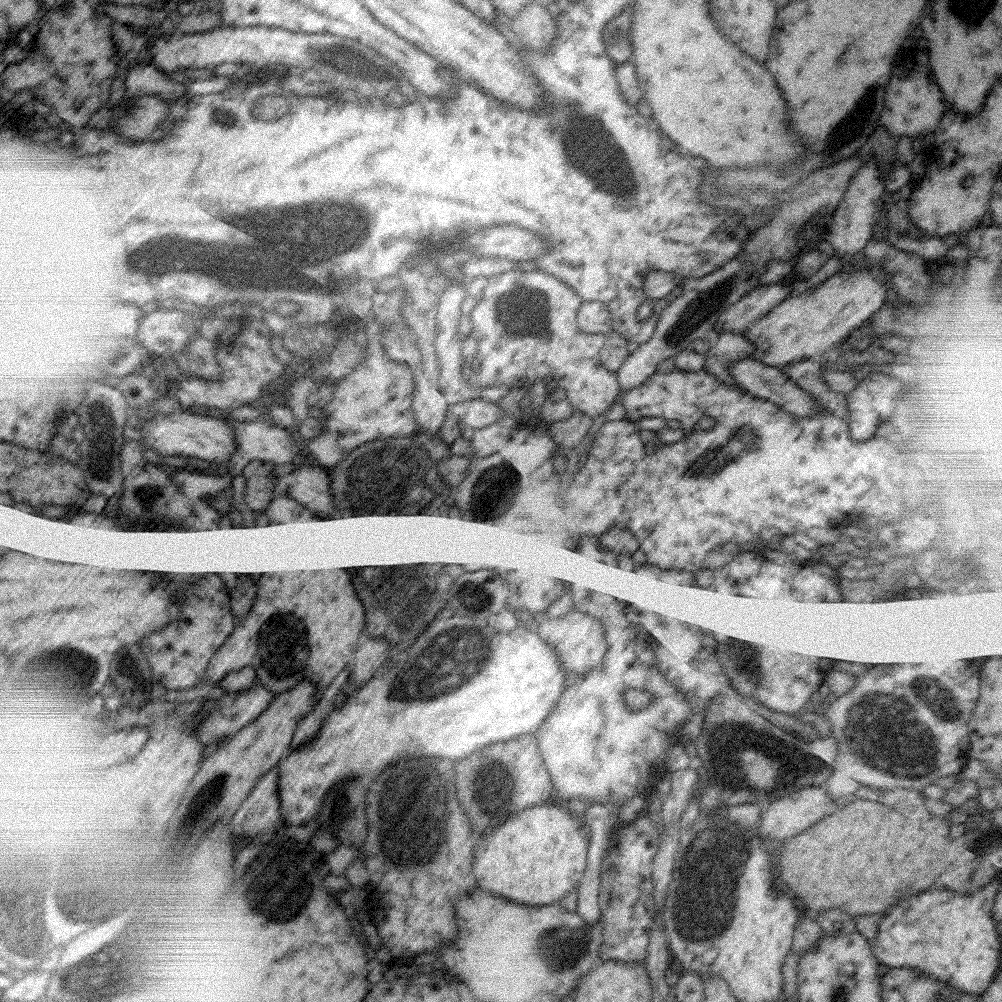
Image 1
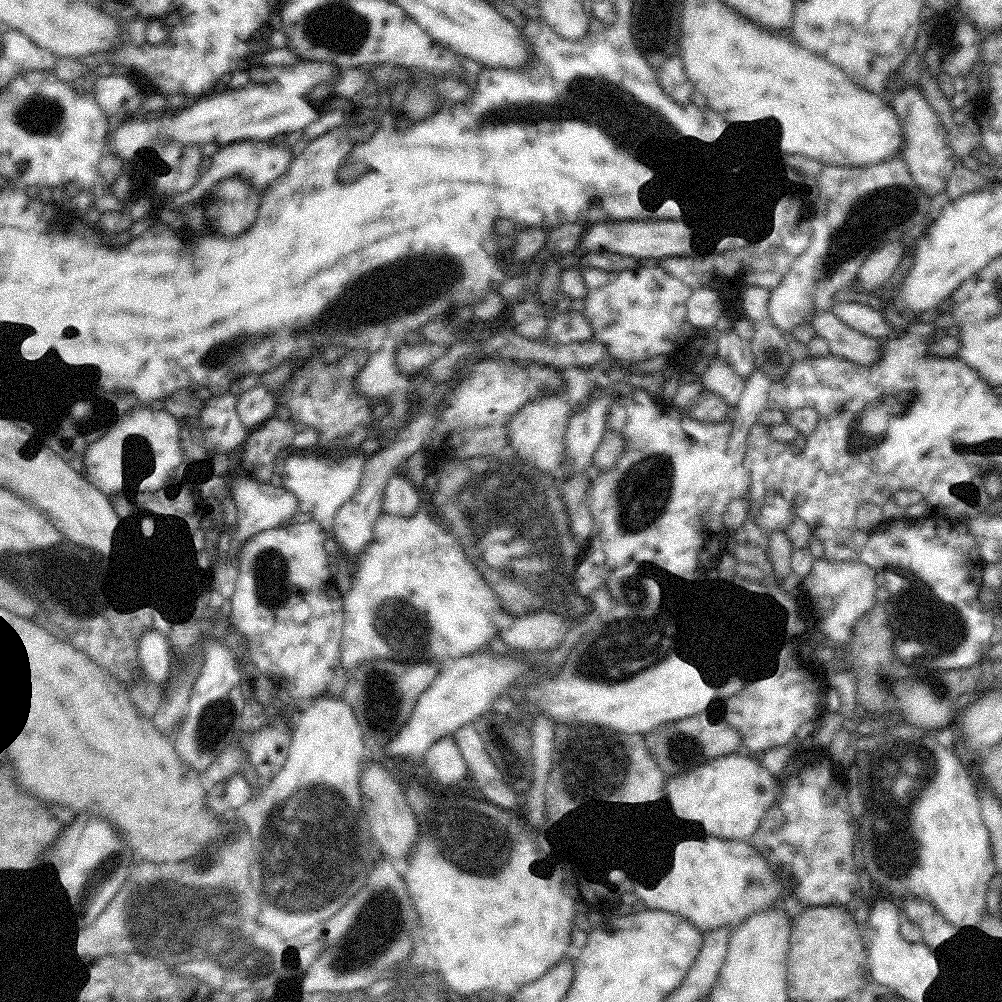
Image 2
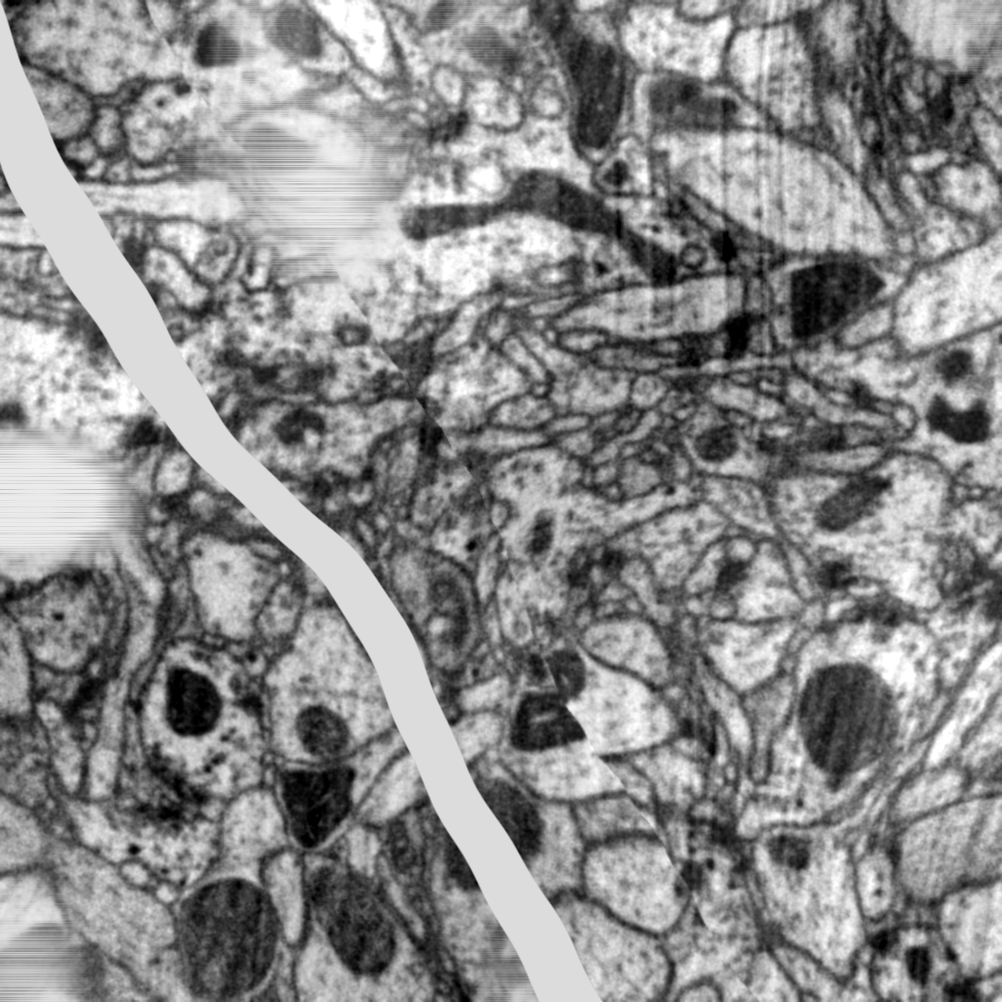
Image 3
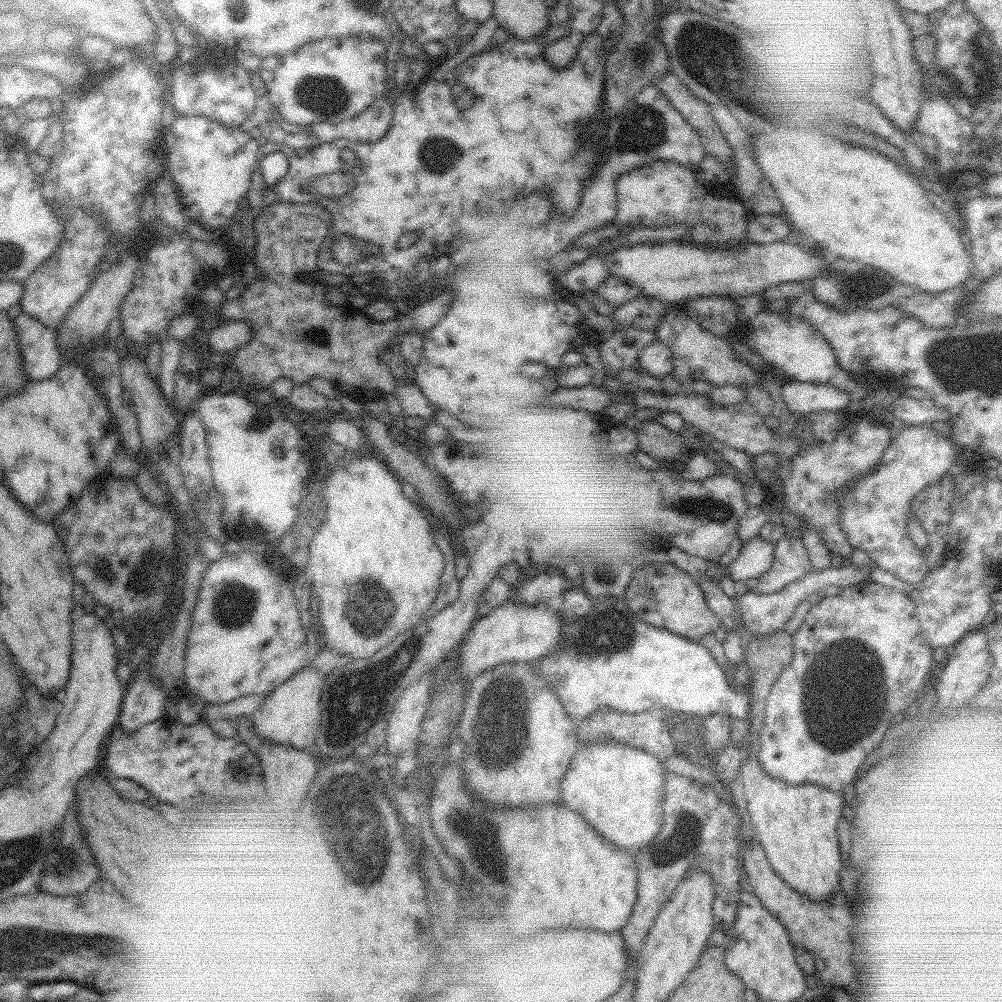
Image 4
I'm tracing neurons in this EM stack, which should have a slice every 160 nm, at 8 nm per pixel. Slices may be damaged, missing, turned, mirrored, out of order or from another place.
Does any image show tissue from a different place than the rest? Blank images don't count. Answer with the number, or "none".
none

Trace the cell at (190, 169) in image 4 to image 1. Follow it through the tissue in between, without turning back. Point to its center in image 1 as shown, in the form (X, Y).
(142, 82)

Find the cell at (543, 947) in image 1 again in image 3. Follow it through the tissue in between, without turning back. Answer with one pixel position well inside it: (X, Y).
(595, 959)

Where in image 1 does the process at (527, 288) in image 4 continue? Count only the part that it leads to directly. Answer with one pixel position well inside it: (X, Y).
(527, 328)

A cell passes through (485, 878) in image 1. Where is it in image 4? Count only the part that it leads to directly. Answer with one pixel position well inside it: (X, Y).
(624, 794)

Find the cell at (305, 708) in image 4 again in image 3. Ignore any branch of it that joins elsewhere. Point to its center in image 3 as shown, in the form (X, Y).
(230, 942)

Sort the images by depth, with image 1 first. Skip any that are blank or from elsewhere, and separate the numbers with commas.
1, 2, 3, 4

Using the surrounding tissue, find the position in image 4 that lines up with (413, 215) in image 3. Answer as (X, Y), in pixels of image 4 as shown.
(441, 158)

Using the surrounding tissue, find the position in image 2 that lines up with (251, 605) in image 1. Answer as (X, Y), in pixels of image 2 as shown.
(361, 609)

